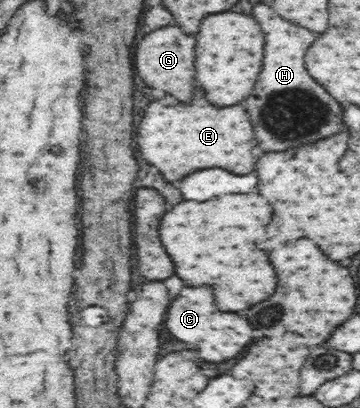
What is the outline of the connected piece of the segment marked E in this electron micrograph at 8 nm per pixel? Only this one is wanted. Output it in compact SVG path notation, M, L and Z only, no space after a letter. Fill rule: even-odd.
M151 102L137 128L137 146L141 156L157 166L169 182L195 172L195 168L229 168L233 174L247 174L255 168L253 126L247 110L237 104L215 108L213 104L163 106Z

